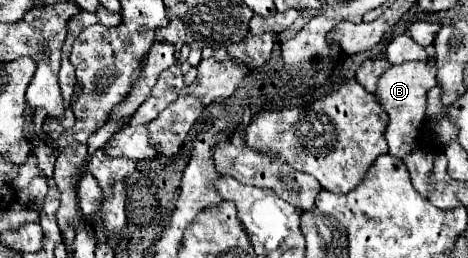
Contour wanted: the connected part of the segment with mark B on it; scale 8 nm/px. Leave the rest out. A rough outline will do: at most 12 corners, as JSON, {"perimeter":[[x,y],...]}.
{"perimeter":[[434,63],[392,65],[374,95],[390,155],[420,149]]}

